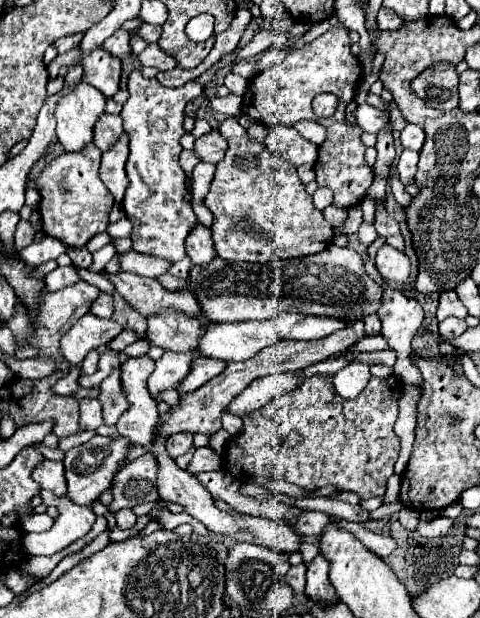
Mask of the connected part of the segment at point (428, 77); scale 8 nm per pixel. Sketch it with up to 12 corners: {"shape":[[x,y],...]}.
{"shape":[[450,63],[424,69],[412,91],[430,107],[458,107],[458,73]]}

